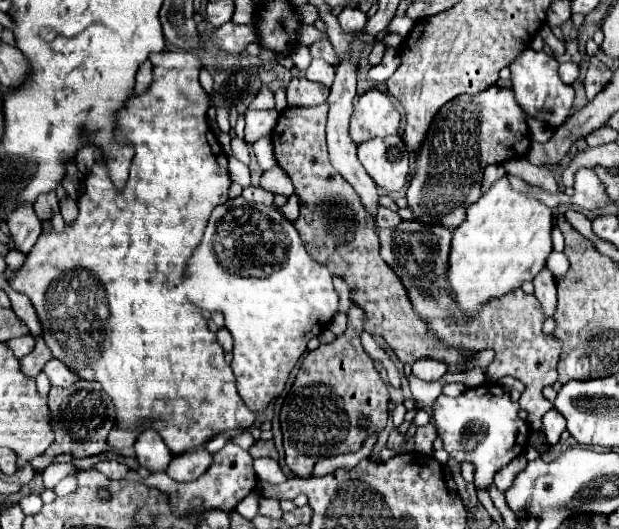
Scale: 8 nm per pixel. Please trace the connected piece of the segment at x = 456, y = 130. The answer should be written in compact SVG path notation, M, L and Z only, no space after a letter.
M496 87L478 95L460 95L436 115L416 157L416 171L406 193L416 221L440 223L456 229L466 219L468 205L480 199L480 181L486 165L524 157L530 147L526 115L514 101L512 89Z

